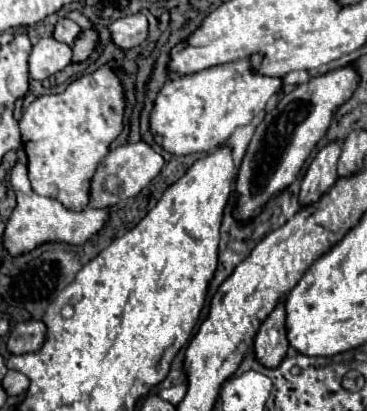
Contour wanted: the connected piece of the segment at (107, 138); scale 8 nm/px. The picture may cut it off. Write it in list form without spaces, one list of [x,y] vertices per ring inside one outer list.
[[[104,65],[92,75],[83,75],[70,83],[66,91],[36,99],[20,119],[32,191],[60,201],[70,211],[86,209],[90,179],[96,165],[122,131],[124,89],[112,67],[114,65]]]

